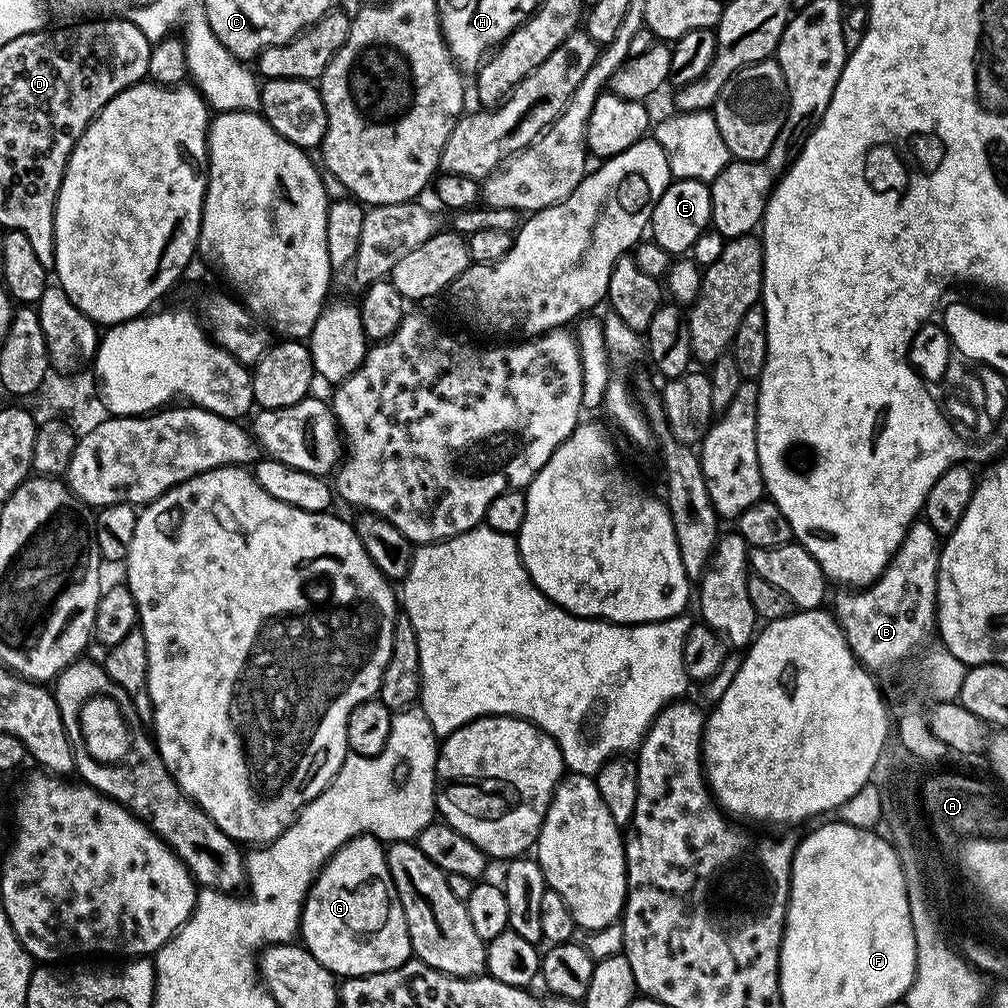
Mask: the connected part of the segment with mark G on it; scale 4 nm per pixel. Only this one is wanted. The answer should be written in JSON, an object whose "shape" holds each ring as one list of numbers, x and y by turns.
{"shape":[[355,836,326,861,304,899,298,936,337,978,378,974,413,959,406,914,390,878,385,845,377,837]]}

